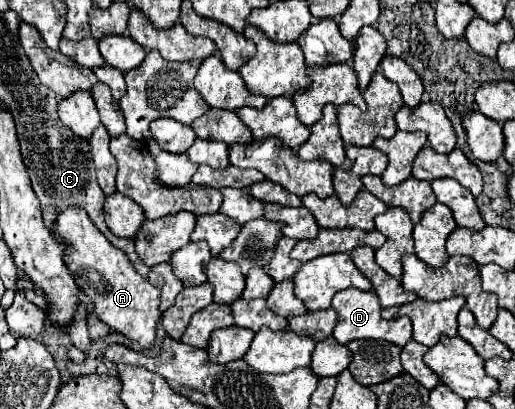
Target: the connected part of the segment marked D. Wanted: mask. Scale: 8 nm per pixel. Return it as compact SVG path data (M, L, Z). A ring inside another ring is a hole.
M346 288L338 292L332 298L332 308L338 312L338 324L334 328L334 338L340 344L348 344L350 340L360 340L360 338L372 338L372 340L386 340L396 346L406 346L406 342L412 340L412 322L410 318L394 318L394 320L384 320L380 316L380 302L372 290L362 292L356 288Z

